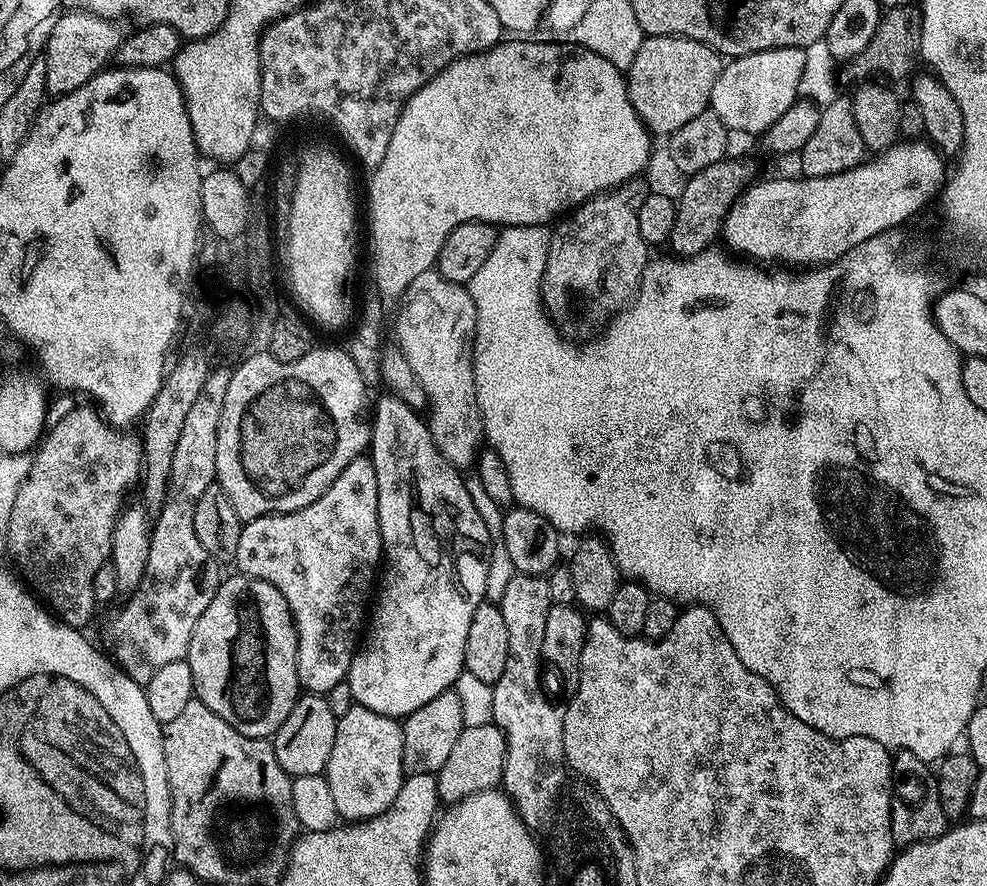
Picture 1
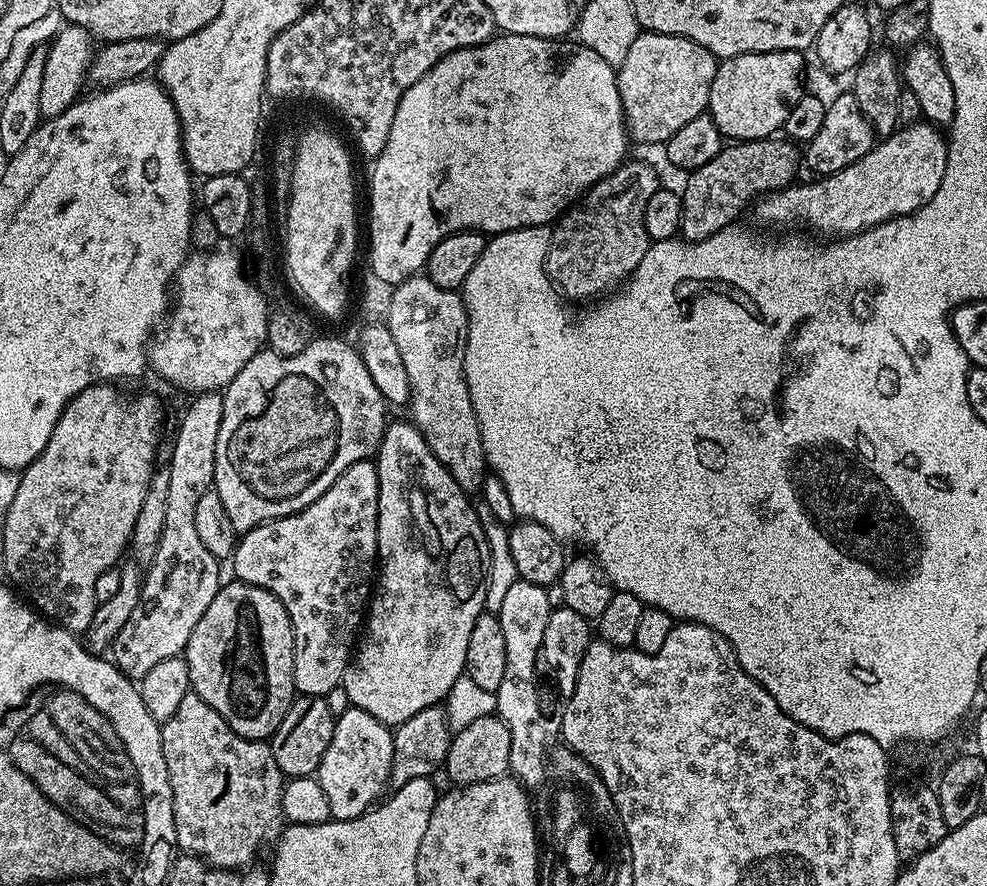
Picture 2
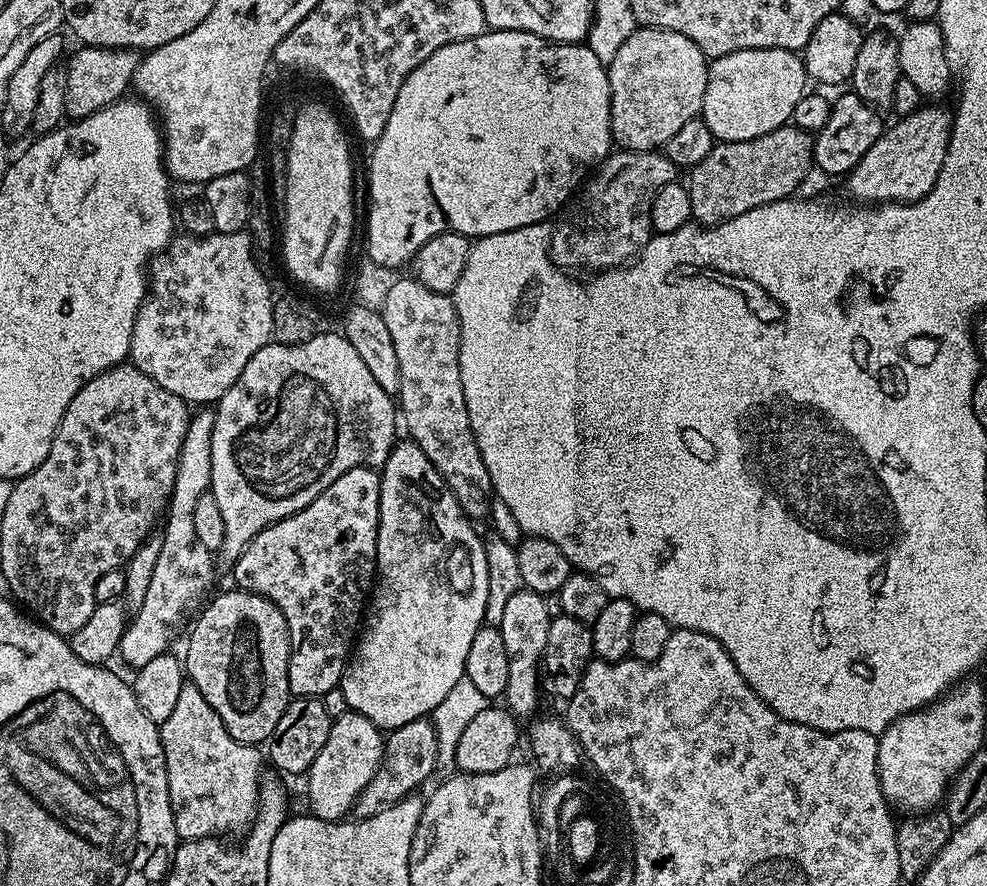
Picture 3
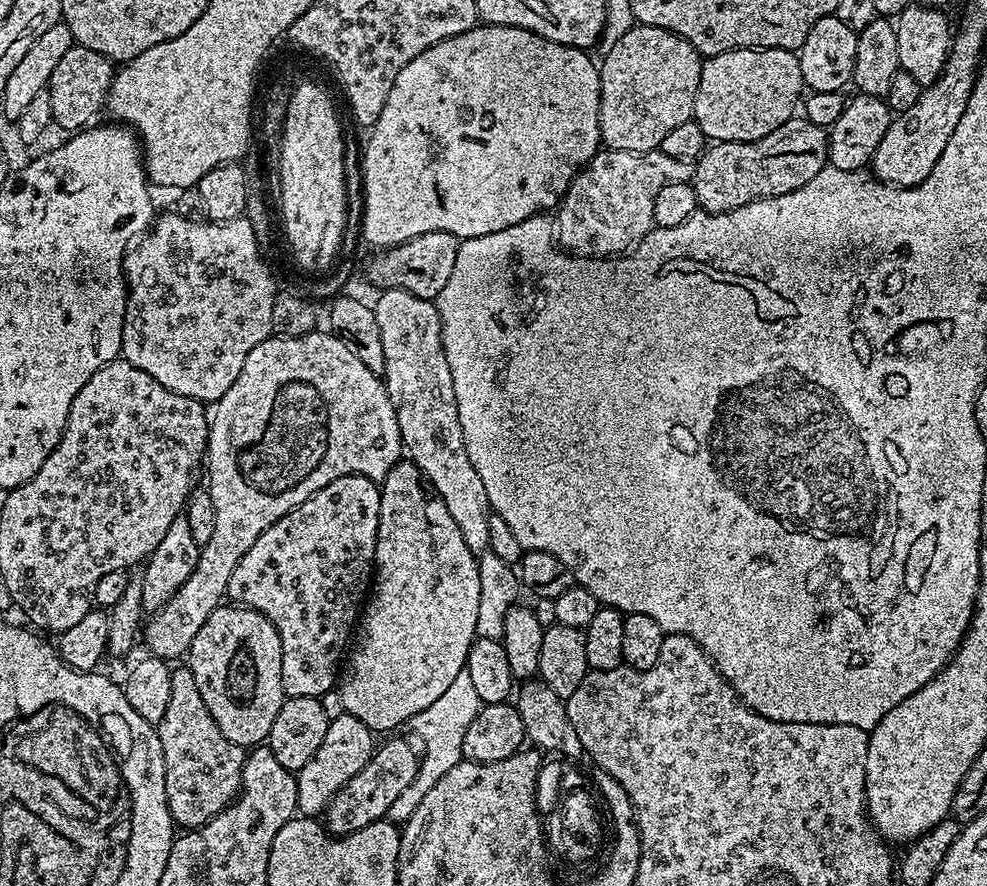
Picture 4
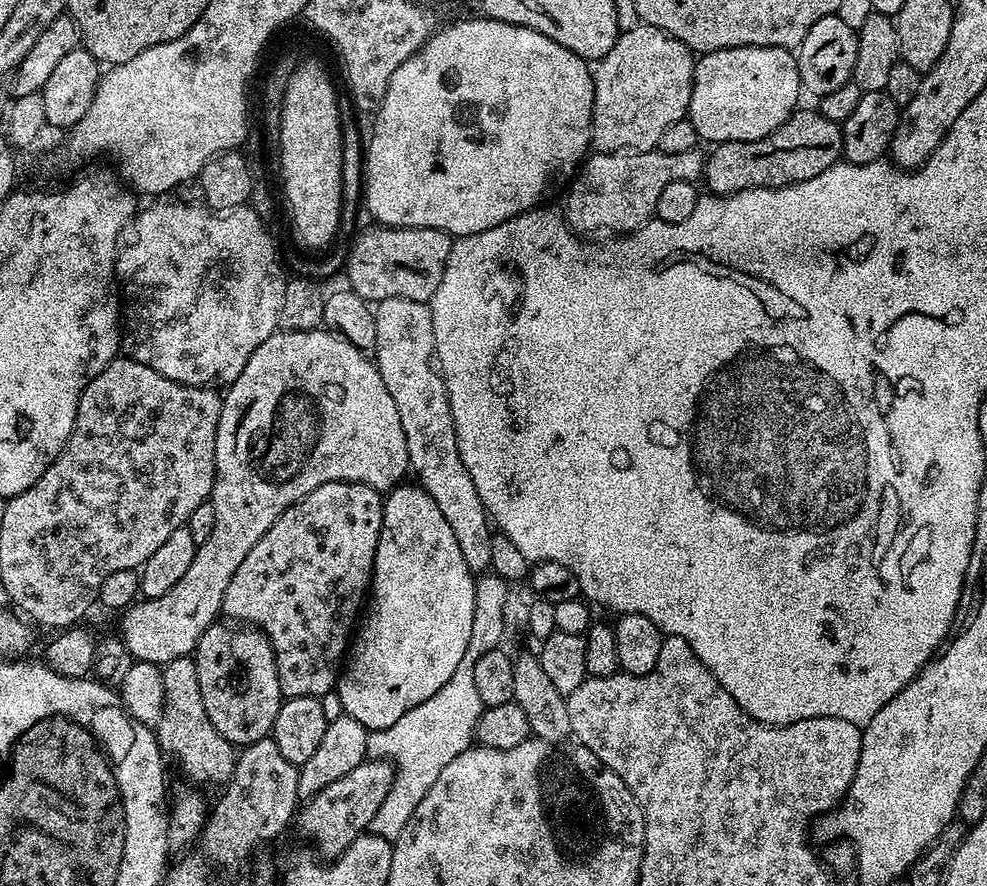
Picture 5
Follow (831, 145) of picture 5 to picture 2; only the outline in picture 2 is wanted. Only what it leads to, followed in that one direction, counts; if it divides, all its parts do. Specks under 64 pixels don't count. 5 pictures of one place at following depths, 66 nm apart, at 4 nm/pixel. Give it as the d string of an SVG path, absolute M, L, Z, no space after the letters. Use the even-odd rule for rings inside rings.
M769 138L767 140L742 140L729 143L721 147L720 153L706 166L696 168L687 177L684 188L682 187L682 222L680 223L679 235L685 240L705 240L718 230L735 225L740 216L740 211L744 207L751 205L757 198L764 196L768 192L776 192L780 188L786 188L797 179L796 160L798 164L797 145L784 138Z

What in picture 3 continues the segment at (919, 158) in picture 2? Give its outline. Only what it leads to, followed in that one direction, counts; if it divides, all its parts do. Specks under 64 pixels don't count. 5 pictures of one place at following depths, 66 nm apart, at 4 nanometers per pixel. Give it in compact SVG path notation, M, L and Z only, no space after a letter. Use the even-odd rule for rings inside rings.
M922 106L914 114L899 117L893 128L892 125L885 127L878 142L862 154L862 162L858 162L846 177L848 192L856 199L853 201L864 206L911 204L930 194L934 182L938 182L952 137L953 113L936 107L940 106Z

